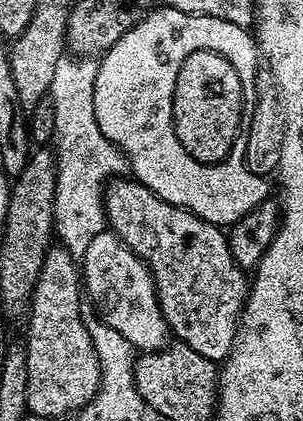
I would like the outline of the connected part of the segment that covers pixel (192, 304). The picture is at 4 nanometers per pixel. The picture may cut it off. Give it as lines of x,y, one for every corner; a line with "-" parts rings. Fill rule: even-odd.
135,178
124,179
113,179
105,187
107,227
152,272
169,333
179,343
190,346
190,350
198,350
202,358
213,362
227,360
240,331
250,280
245,269
232,260
225,229
158,198

